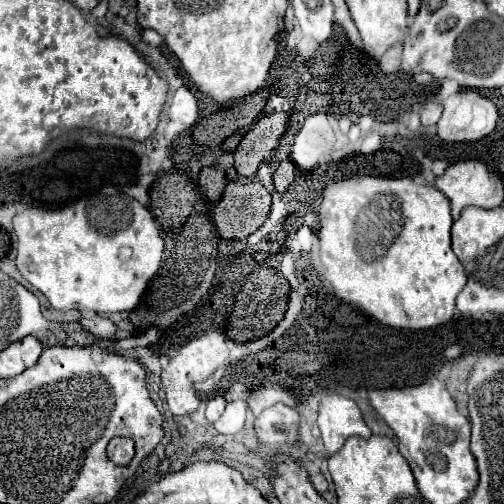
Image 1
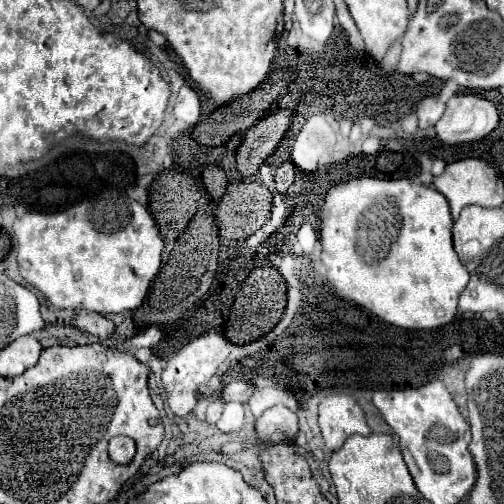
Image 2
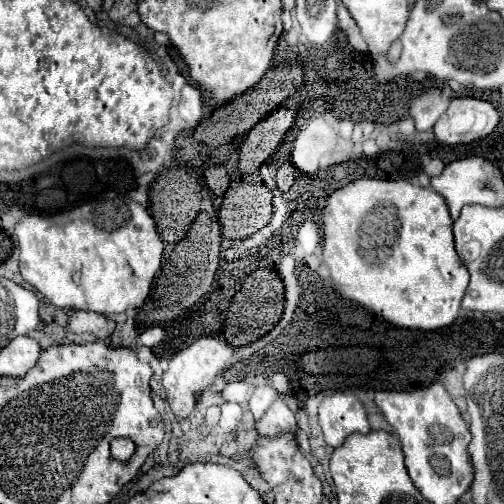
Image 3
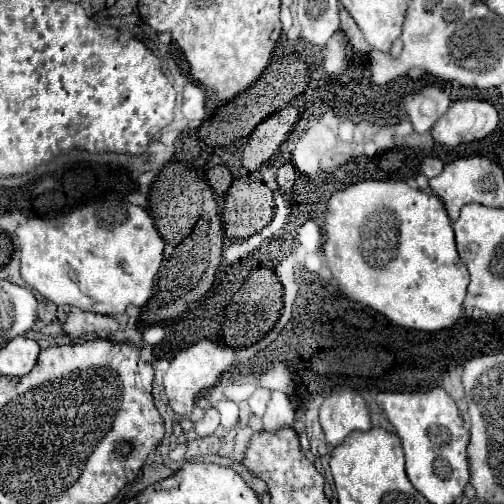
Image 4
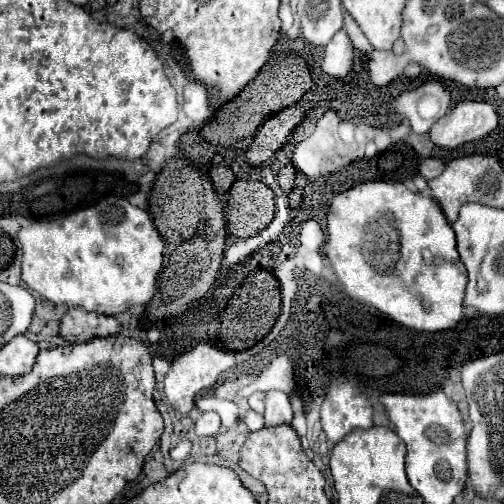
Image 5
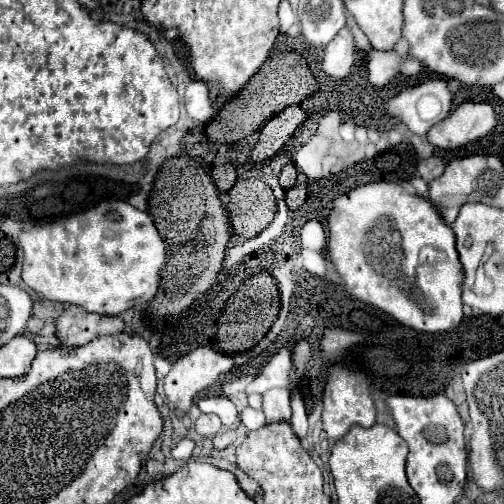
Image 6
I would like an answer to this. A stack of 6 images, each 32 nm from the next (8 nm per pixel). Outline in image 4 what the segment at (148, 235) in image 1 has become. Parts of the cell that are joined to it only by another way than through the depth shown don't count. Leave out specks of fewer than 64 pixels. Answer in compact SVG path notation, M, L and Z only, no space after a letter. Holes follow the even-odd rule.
M109 192L102 200L76 208L64 216L42 220L30 218L18 226L16 236L22 244L22 278L46 300L60 306L76 306L96 314L122 314L128 306L144 306L154 290L154 276L162 264L164 242L156 232L148 212L130 204L119 193Z

